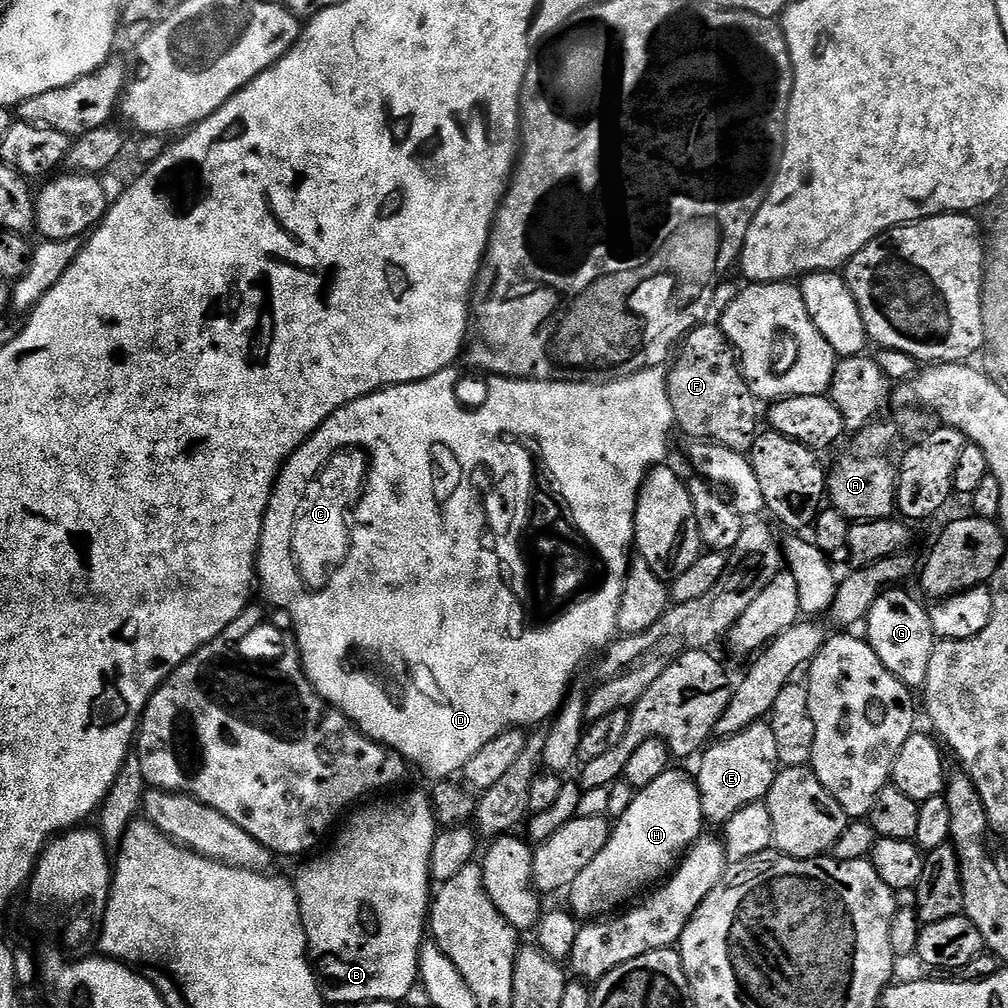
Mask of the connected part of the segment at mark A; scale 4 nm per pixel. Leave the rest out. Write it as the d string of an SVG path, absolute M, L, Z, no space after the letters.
M859 454L852 456L840 456L833 462L832 468L826 472L826 496L831 507L840 511L849 522L861 520L887 520L897 511L896 506L896 473L895 463L891 464L888 456L869 456L867 458Z

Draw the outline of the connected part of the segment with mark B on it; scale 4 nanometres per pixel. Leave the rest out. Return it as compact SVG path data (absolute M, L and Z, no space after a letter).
M412 792L397 800L364 807L357 807L343 821L344 829L342 824L335 833L332 848L321 856L308 858L313 860L303 861L305 864L294 879L302 926L308 939L308 959L312 961L312 971L329 1005L363 1006L371 1000L399 1002L411 994L420 978L420 949L426 943L428 914L434 895L430 854L434 850L438 825L432 802L425 793L423 796Z

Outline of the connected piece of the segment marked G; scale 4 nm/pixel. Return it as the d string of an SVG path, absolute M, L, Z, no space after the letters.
M886 590L870 606L866 627L868 645L878 654L882 666L894 674L907 688L923 689L926 670L930 666L930 654L938 641L930 630L928 608L920 605L914 597L904 590Z

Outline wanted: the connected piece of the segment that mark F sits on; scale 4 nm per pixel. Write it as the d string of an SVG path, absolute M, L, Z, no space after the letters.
M719 323L697 324L684 337L675 356L671 361L672 368L667 369L675 427L679 431L681 428L692 440L709 440L730 446L730 450L751 453L752 444L761 427L759 424L762 424L762 412L756 409L758 401L744 381L736 350L720 329Z

